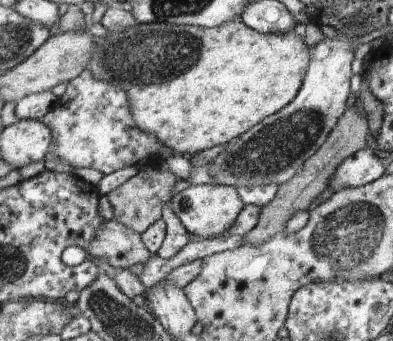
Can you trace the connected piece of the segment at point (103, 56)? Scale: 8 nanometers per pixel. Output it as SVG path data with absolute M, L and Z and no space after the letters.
M241 18L231 20L215 28L201 28L195 25L176 25L169 23L139 23L135 28L127 28L123 32L109 31L107 36L99 38L99 45L95 48L95 56L91 56L90 63L86 70L91 70L99 80L111 80L121 84L123 88L131 94L131 104L134 105L135 124L143 128L145 132L155 134L169 149L175 154L183 155L188 158L197 152L209 150L217 144L227 144L243 133L250 131L251 128L263 122L268 116L283 110L291 104L299 94L299 90L305 82L306 75L310 72L311 50L305 44L303 38L295 32L271 32L263 33L255 28L251 28L242 21Z

